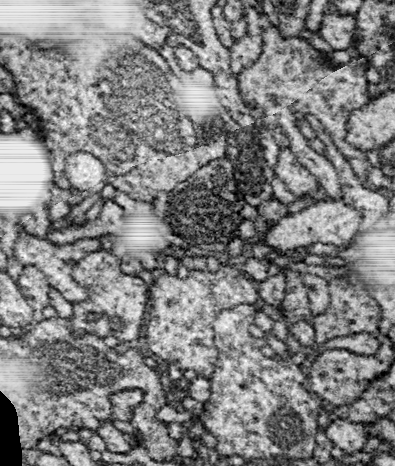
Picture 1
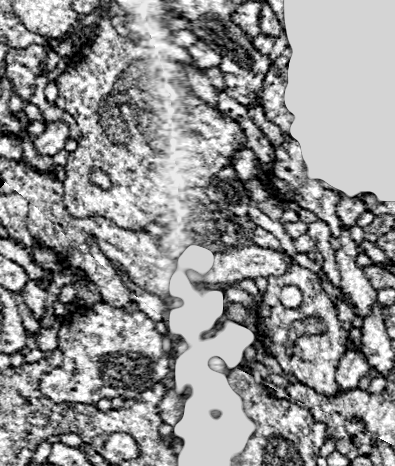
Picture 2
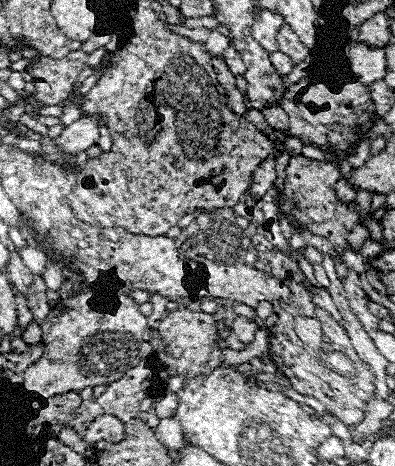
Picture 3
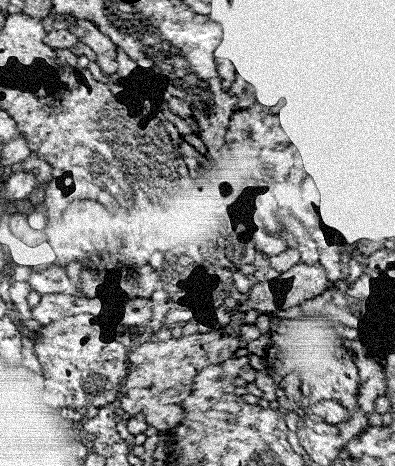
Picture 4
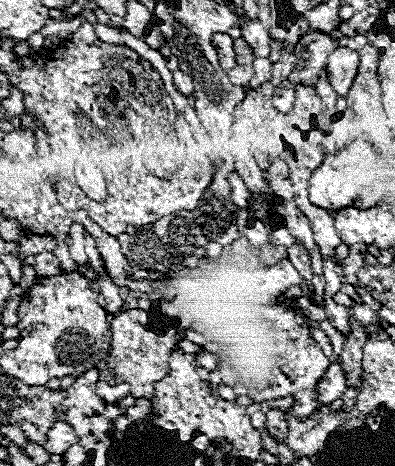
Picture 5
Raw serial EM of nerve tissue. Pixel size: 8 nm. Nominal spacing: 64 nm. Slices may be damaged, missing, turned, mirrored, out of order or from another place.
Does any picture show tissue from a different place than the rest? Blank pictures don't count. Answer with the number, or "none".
none

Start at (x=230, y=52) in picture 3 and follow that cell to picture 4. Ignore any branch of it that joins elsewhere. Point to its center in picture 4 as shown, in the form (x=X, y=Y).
(x=180, y=108)

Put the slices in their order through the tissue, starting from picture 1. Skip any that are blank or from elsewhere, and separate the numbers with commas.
1, 4, 5, 2, 3

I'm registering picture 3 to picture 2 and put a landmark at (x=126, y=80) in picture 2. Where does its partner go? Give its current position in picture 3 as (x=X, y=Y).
(x=167, y=77)

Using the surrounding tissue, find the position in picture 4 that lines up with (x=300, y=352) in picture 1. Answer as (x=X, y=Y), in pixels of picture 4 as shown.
(x=284, y=406)

